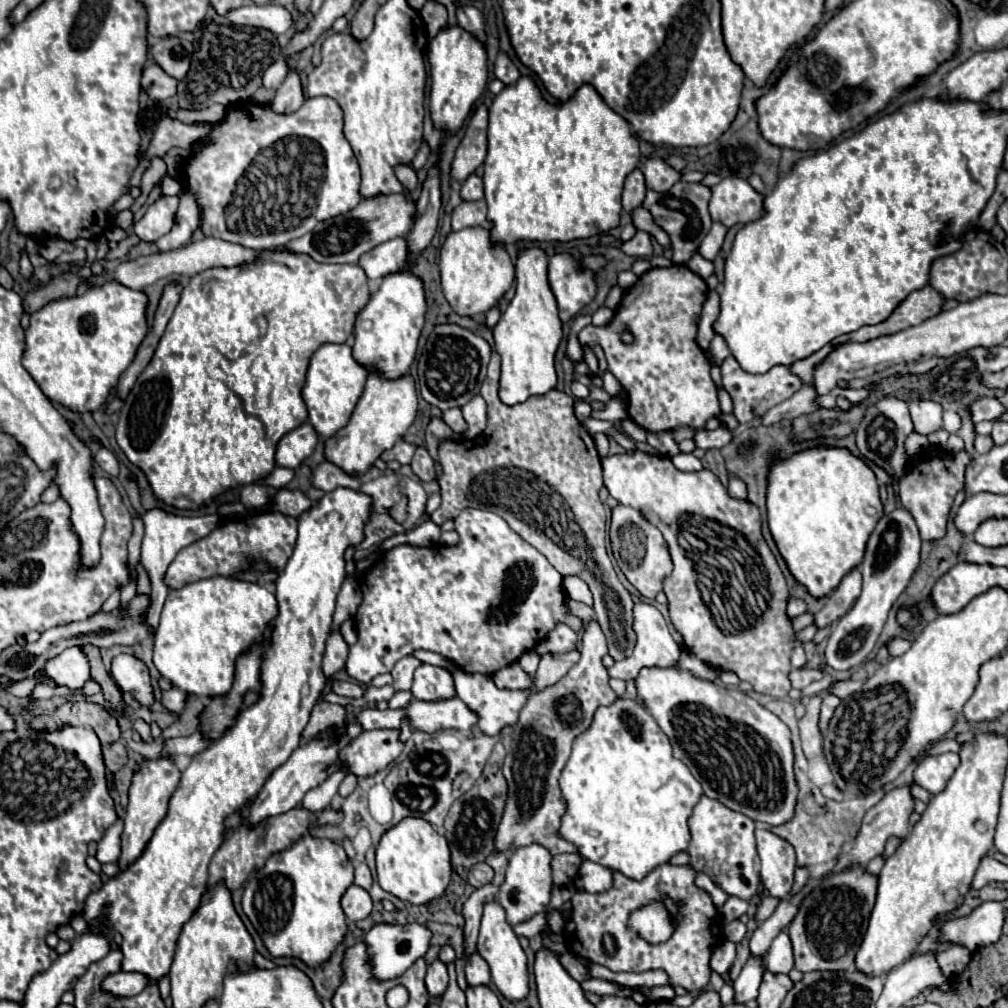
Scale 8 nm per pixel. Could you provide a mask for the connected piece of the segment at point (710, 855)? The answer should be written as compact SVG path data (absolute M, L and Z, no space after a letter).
M701 796L691 818L691 844L687 854L691 866L697 872L707 874L725 894L737 896L741 900L751 900L761 886L761 876L757 868L757 848L755 848L755 822L745 814L733 812L717 800Z

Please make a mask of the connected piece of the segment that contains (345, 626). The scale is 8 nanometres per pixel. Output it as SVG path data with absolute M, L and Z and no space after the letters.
M352 620L345 621L340 627L340 632L349 646L357 642L357 631Z

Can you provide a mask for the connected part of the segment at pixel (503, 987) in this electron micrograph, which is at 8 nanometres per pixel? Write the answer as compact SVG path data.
M493 900L485 904L483 918L481 918L481 930L479 930L479 942L477 942L479 956L489 964L493 984L499 988L499 992L507 1000L523 1000L529 992L527 986L527 956L517 940L517 934L505 920L505 910Z

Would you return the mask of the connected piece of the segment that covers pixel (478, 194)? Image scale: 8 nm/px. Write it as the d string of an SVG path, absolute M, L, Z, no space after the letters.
M471 174L461 188L463 200L481 200L483 198L483 180L477 174Z

